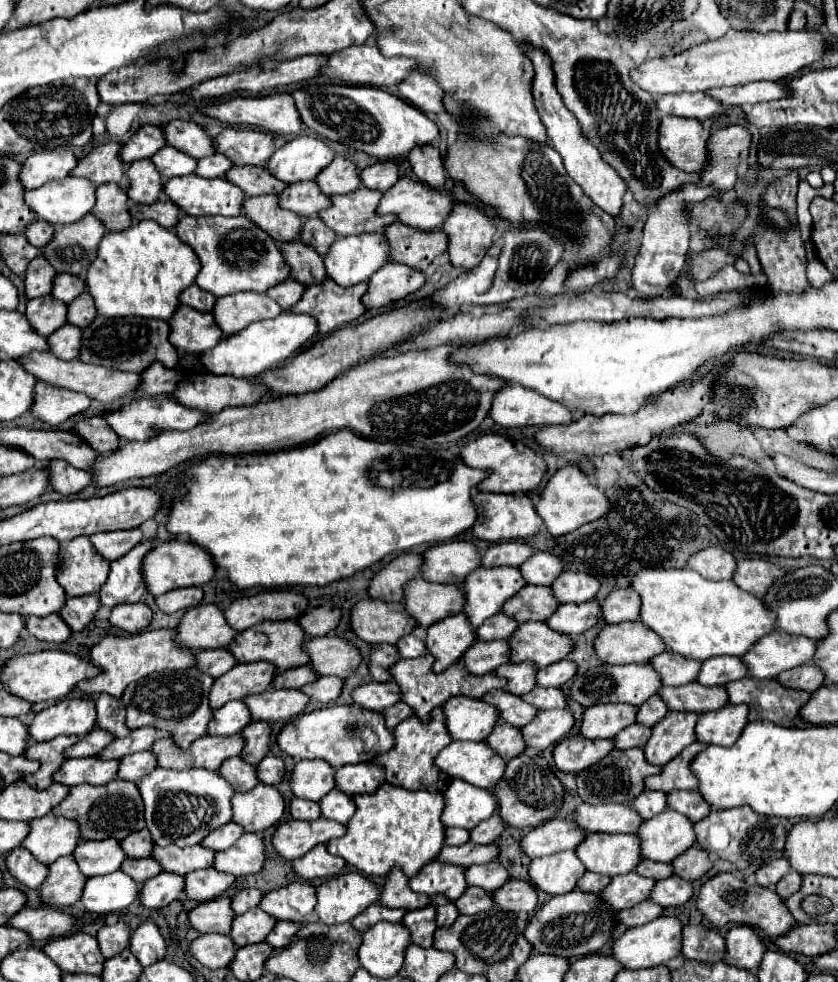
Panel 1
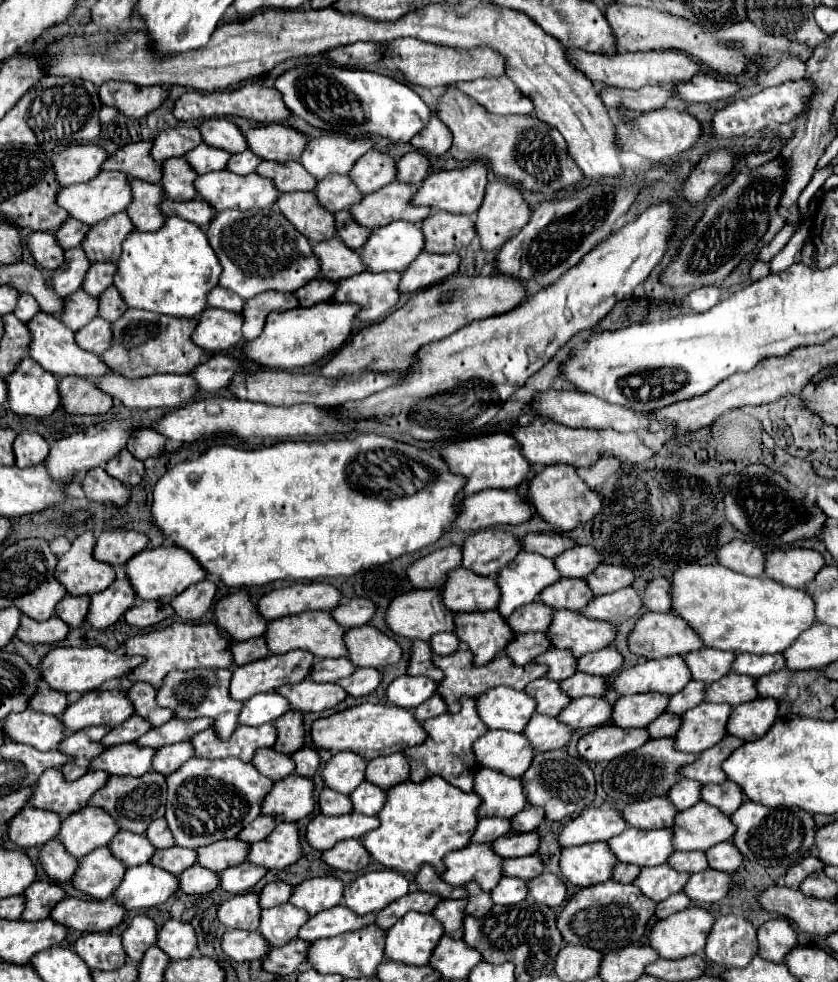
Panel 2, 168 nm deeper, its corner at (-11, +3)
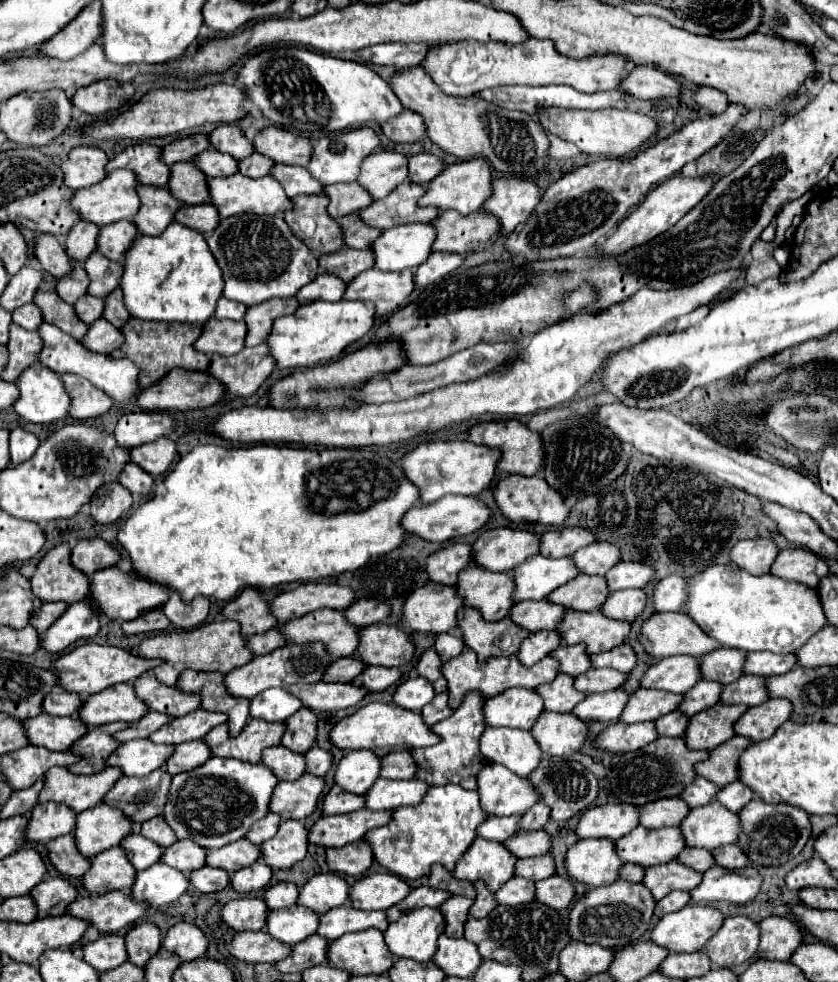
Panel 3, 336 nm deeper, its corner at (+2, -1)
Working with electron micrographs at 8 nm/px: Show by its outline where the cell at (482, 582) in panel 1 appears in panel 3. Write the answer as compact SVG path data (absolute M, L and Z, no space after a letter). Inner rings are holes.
M542 554L530 556L514 568L514 600L542 600L556 588L576 578L578 566L568 558L546 558Z

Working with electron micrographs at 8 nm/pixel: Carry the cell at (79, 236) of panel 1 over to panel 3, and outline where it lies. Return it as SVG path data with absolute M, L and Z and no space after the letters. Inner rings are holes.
M120 220L118 224L108 224L100 230L98 236L98 252L102 252L110 260L124 260L130 244L140 236L136 224L132 220Z

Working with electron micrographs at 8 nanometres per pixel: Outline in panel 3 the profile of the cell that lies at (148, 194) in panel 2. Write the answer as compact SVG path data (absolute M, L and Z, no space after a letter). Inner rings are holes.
M138 186L138 194L142 200L140 212L134 218L140 234L158 236L166 230L166 226L174 220L176 212L184 206L178 202L168 188L162 186ZM176 200L176 208L174 208Z

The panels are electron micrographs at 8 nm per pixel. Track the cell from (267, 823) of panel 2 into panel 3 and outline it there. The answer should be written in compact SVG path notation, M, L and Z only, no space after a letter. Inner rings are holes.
M270 812L270 814L264 816L262 820L258 820L258 824L254 824L254 828L250 828L250 832L246 834L246 838L248 838L250 842L254 842L254 844L262 844L262 842L270 840L270 838L278 832L280 822L282 822L282 816Z

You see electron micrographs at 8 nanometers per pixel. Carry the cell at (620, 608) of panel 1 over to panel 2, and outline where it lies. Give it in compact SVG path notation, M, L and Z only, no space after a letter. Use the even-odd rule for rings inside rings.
M655 578L645 586L645 592L641 594L643 606L651 612L669 612L671 600L669 600L669 580L667 578Z

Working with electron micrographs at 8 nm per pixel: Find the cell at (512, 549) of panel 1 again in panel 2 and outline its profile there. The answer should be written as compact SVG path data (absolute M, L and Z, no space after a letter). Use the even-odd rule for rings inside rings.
M527 534L521 540L521 546L527 552L535 552L535 554L541 554L547 558L555 558L561 552L565 552L567 548L571 548L573 542L563 534Z

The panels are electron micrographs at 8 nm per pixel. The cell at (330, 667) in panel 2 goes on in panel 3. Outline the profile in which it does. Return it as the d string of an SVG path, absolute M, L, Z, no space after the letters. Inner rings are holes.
M354 656L338 658L326 670L324 680L326 682L352 682L356 676L360 676L364 672L364 668L366 668L366 664L362 664L362 660L354 660Z

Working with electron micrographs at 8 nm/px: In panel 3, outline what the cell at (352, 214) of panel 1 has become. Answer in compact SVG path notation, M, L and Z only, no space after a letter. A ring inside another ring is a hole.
M406 180L390 196L376 200L372 206L360 212L368 226L386 230L410 222L432 222L438 216L438 208L418 206L420 196L424 196L424 186Z

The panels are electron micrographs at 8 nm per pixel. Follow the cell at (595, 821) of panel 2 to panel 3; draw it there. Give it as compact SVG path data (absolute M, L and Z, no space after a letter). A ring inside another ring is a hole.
M604 804L586 810L578 822L578 838L612 838L618 840L638 826L638 806L632 804Z

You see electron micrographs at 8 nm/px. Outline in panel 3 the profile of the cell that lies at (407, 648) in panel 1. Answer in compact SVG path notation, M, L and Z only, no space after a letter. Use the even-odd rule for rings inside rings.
M438 634L434 650L446 662L446 660L458 656L464 650L464 644L462 644L462 638L456 638L456 636L450 636L450 634Z

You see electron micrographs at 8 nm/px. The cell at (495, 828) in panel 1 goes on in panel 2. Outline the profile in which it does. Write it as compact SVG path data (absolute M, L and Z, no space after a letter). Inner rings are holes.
M527 806L527 808L523 808L523 812L515 814L509 820L511 820L511 830L513 832L531 832L543 820L543 810L535 808L535 806Z

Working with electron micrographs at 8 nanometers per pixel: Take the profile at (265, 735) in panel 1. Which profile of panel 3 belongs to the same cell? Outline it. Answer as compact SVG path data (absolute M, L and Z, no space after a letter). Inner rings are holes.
M300 708L294 716L286 720L286 734L282 738L282 746L294 750L294 752L308 752L318 734L318 716L310 708Z

